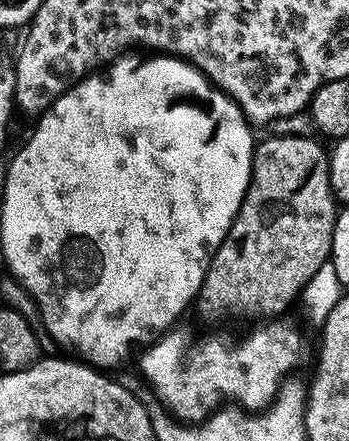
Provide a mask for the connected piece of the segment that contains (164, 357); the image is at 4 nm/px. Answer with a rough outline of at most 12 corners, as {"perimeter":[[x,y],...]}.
{"perimeter":[[272,320],[237,346],[168,332],[139,373],[196,424],[223,398],[272,405],[300,334]]}

